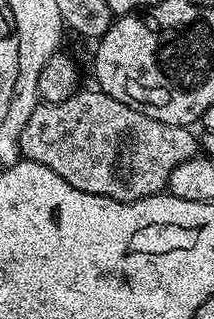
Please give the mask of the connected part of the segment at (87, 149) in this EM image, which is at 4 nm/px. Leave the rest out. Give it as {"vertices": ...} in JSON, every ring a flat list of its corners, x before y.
{"vertices":[[78,90,63,102,38,103,31,118,27,118,27,126,23,126,23,134,19,138,22,157,55,170,63,182,87,194,132,202,144,196,164,193,171,178,171,170,175,170,179,162,187,162,192,156,198,155,198,137,193,137,188,127,155,122,155,118,147,118,147,114,131,110,131,106,111,98,106,92,92,91]]}

